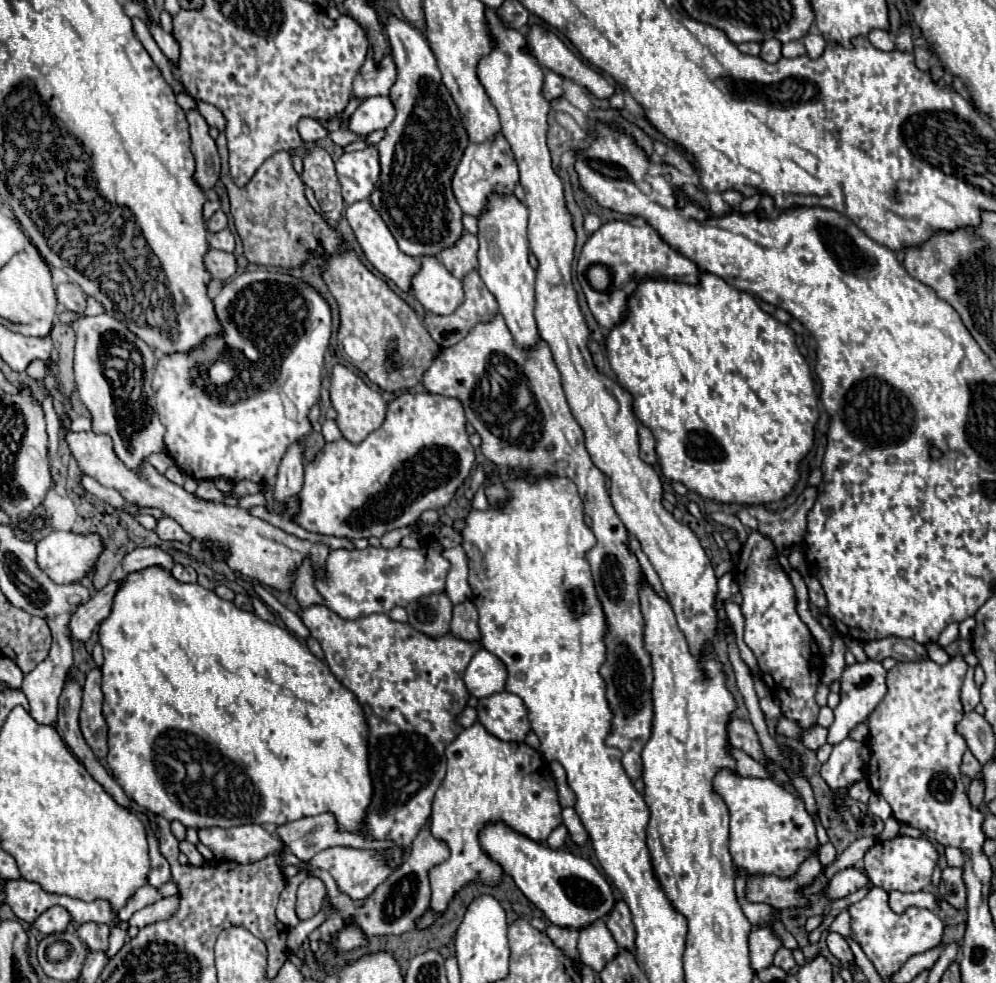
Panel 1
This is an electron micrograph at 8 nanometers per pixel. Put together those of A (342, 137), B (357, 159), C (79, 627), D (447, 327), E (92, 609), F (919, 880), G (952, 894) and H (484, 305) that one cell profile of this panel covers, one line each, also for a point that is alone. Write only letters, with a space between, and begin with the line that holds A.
A
B
C E
D H
F
G

